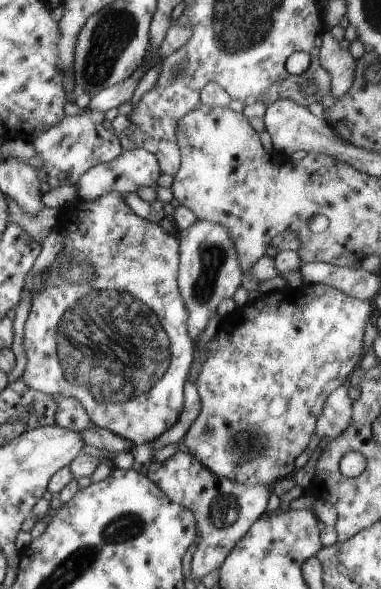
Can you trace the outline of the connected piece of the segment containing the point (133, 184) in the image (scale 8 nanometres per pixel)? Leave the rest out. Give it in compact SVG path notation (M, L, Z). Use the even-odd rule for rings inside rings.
M142 148L123 150L109 162L101 163L91 167L75 183L77 199L92 201L110 192L127 194L135 193L137 189L156 185L157 179L161 176L161 169L157 157Z

